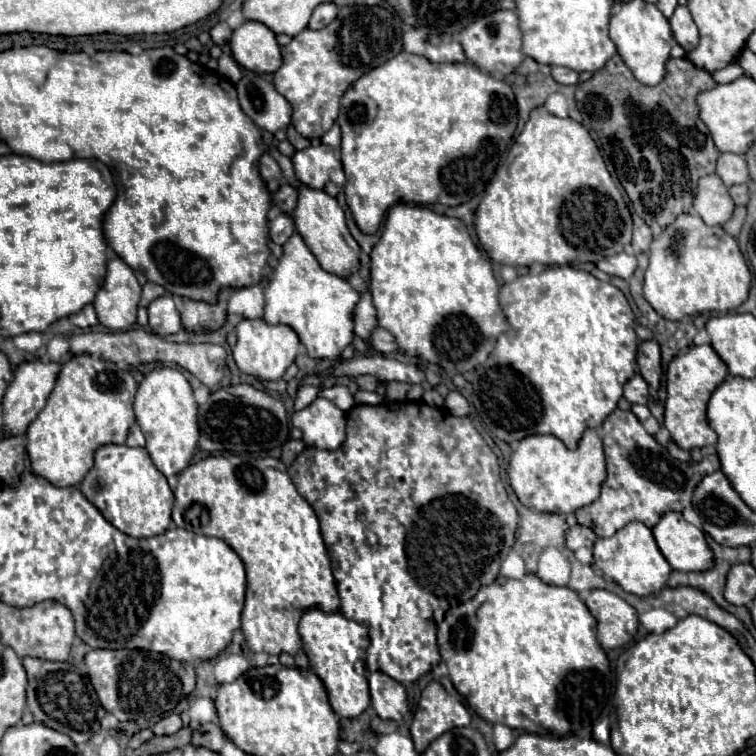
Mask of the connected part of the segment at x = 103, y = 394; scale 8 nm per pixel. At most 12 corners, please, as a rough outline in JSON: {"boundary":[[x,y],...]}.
{"boundary":[[73,356],[27,428],[37,476],[77,486],[125,444],[137,384]]}

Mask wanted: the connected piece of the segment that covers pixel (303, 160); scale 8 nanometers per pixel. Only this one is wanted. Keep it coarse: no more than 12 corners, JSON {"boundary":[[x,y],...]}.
{"boundary":[[319,144],[295,152],[297,178],[323,188],[341,168],[333,148]]}

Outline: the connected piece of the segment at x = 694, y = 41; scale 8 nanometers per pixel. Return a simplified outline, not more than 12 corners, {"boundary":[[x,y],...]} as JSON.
{"boundary":[[687,6],[671,16],[675,40],[691,52],[699,30]]}

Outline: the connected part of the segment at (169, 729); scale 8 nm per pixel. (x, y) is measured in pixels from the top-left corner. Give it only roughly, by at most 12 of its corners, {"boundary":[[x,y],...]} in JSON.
{"boundary":[[169,714],[153,726],[157,736],[175,734],[181,728],[181,716]]}

